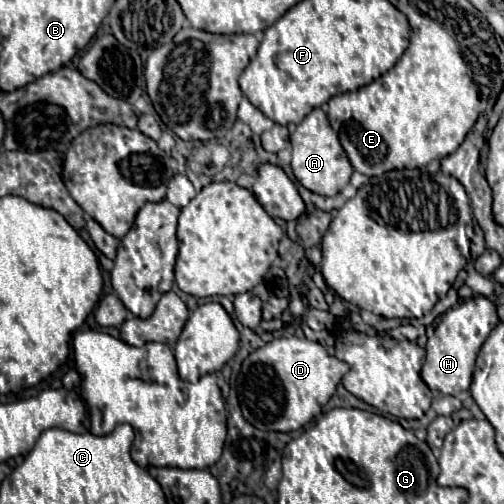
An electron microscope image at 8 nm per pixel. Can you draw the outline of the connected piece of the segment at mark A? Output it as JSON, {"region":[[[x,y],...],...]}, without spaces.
{"region":[[[315,108],[305,116],[301,124],[297,124],[297,130],[291,134],[291,146],[293,146],[293,160],[291,168],[301,186],[315,194],[323,196],[335,196],[339,194],[351,180],[353,166],[349,164],[349,158],[345,156],[345,150],[341,148],[341,142],[337,140],[337,134],[329,126],[327,114],[321,108]]]}

